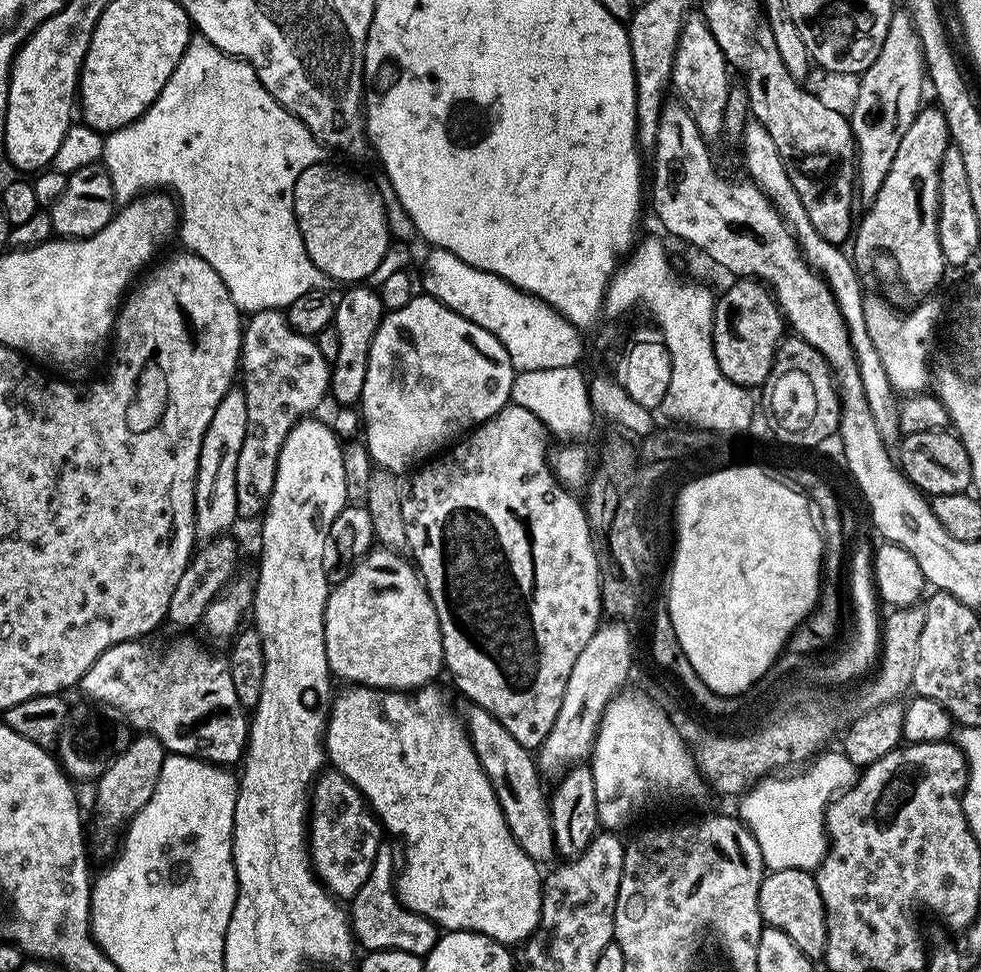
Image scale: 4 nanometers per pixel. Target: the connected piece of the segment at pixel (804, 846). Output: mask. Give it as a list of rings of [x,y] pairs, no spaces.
[[[821,751],[807,767],[800,770],[805,772],[788,776],[785,780],[779,780],[776,774],[761,778],[739,797],[739,819],[754,834],[758,850],[762,850],[765,869],[774,872],[791,868],[815,870],[823,862],[828,852],[824,813],[837,794],[855,784],[858,775],[856,765],[846,759],[843,751],[828,751]]]

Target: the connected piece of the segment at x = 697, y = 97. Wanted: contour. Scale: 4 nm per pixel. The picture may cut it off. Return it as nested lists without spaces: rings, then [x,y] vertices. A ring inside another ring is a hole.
[[[689,14],[684,19],[682,34],[678,38],[678,50],[674,54],[674,70],[670,81],[671,91],[679,103],[686,106],[690,118],[698,126],[704,139],[712,142],[723,130],[723,112],[727,108],[727,94],[730,87],[728,81],[730,65],[722,54],[722,46],[710,34],[708,23],[700,14]]]

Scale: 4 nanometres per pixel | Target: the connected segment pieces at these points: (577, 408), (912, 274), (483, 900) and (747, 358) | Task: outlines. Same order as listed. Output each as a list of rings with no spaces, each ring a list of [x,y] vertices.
[[[574,366],[519,372],[512,379],[509,399],[511,403],[531,410],[551,435],[556,434],[562,440],[582,438],[580,436],[588,433],[592,426],[594,413],[589,402],[589,383],[580,371]]]
[[[931,106],[921,107],[919,114],[914,118],[914,122],[910,122],[910,130],[906,130],[906,134],[902,138],[902,142],[898,146],[898,154],[894,158],[894,162],[890,162],[890,170],[886,174],[886,178],[882,182],[882,186],[878,190],[876,199],[867,205],[868,213],[864,217],[859,217],[858,225],[854,230],[854,242],[856,240],[856,248],[860,252],[864,252],[864,256],[868,260],[876,260],[881,256],[884,261],[881,262],[880,268],[884,271],[884,276],[888,280],[897,280],[902,287],[908,292],[928,292],[924,294],[932,294],[936,287],[940,284],[940,279],[944,276],[946,265],[944,263],[944,255],[942,254],[942,242],[938,242],[938,214],[940,213],[940,167],[942,166],[942,158],[946,154],[946,150],[950,146],[950,137],[948,127],[946,126],[946,118],[939,107]]]
[[[428,683],[424,687],[420,687],[415,691],[389,691],[382,688],[361,687],[361,686],[344,686],[344,689],[335,693],[332,710],[328,713],[328,728],[324,731],[324,750],[326,753],[326,760],[329,765],[335,771],[341,772],[342,775],[350,781],[362,793],[364,799],[367,800],[369,808],[376,813],[376,819],[380,822],[380,827],[385,833],[388,832],[392,836],[404,836],[404,856],[402,852],[402,867],[399,869],[398,875],[394,881],[396,886],[396,897],[400,900],[404,907],[411,910],[411,912],[417,912],[422,914],[426,919],[432,921],[436,925],[437,929],[447,930],[449,932],[481,932],[483,936],[488,936],[492,940],[496,940],[499,944],[505,946],[513,946],[512,944],[519,945],[521,942],[527,941],[531,937],[532,933],[536,931],[536,928],[540,924],[540,907],[542,906],[542,872],[539,872],[537,861],[532,860],[526,854],[526,850],[522,850],[522,846],[518,846],[518,842],[514,838],[514,834],[510,834],[508,829],[508,823],[506,818],[502,814],[502,806],[498,802],[496,792],[492,788],[490,778],[485,774],[482,762],[478,758],[478,754],[474,750],[472,740],[468,736],[468,729],[465,721],[458,713],[452,709],[452,704],[448,701],[448,696],[442,689],[436,688],[435,683]]]
[[[740,278],[724,293],[719,293],[716,311],[712,313],[712,341],[714,358],[718,358],[718,370],[732,384],[749,390],[763,385],[776,361],[776,347],[786,335],[786,321],[780,305],[771,291],[760,281]]]

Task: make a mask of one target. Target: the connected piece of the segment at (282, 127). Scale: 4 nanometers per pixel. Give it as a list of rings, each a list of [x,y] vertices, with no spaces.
[[[196,34],[189,40],[178,66],[174,66],[174,74],[170,74],[166,86],[162,86],[162,94],[158,94],[158,98],[148,107],[146,114],[142,114],[134,123],[104,136],[102,166],[107,169],[110,180],[114,182],[117,205],[123,206],[128,201],[135,200],[137,196],[156,189],[171,193],[178,205],[178,240],[184,243],[181,245],[198,258],[210,262],[210,266],[218,270],[218,278],[226,282],[226,290],[230,290],[230,298],[234,298],[236,307],[241,313],[251,314],[265,312],[271,308],[287,310],[294,298],[302,298],[302,294],[310,294],[325,287],[325,274],[318,270],[318,266],[314,266],[310,254],[306,254],[306,246],[302,242],[302,234],[298,230],[294,214],[294,186],[298,182],[298,174],[302,174],[302,170],[310,166],[321,163],[325,159],[324,155],[325,149],[316,141],[314,134],[310,134],[308,127],[297,116],[287,112],[269,94],[266,86],[262,86],[258,74],[246,61],[238,56],[227,56],[206,37]]]

